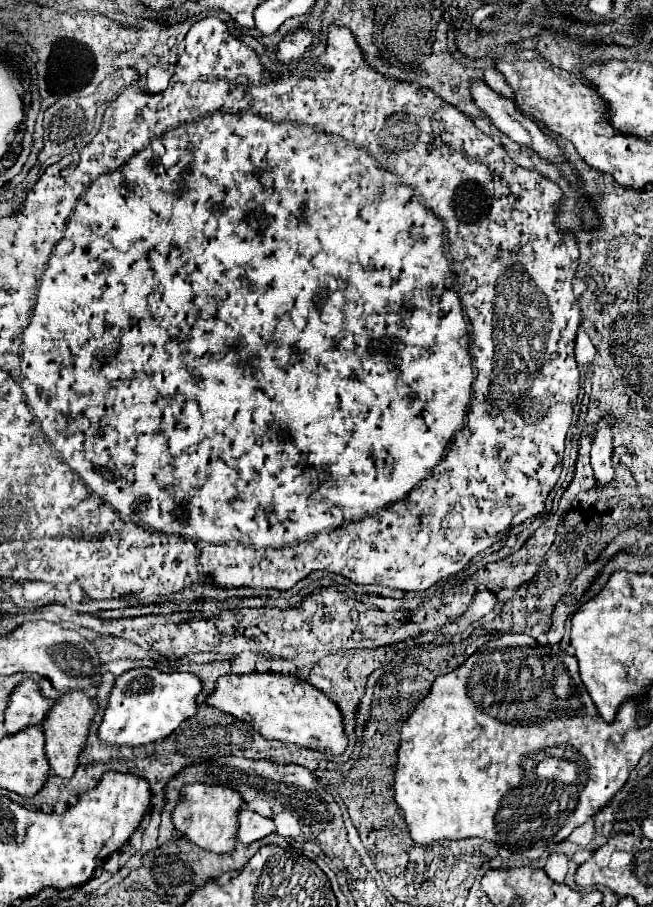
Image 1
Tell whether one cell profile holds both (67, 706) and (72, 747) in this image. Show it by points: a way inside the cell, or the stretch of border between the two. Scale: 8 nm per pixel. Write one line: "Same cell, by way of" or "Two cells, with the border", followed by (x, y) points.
Same cell, by way of (71, 746)

